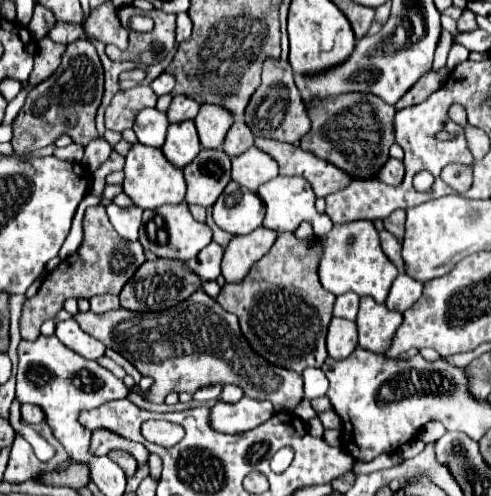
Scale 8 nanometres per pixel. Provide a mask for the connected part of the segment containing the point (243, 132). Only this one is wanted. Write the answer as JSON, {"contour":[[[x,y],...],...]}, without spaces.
{"contour":[[[237,120],[237,122],[229,128],[229,132],[227,132],[227,136],[225,136],[223,150],[225,150],[231,158],[235,158],[235,156],[243,154],[245,150],[249,150],[249,148],[253,146],[253,142],[255,142],[255,136],[251,134],[251,130],[245,126],[243,120]]]}

